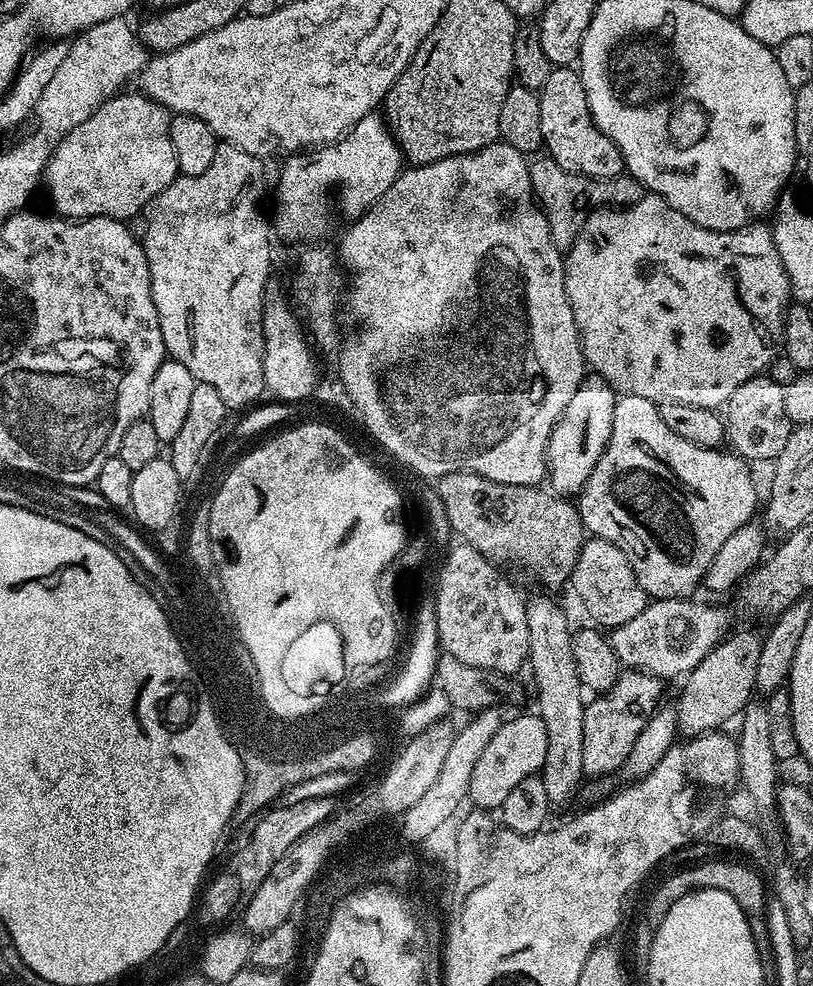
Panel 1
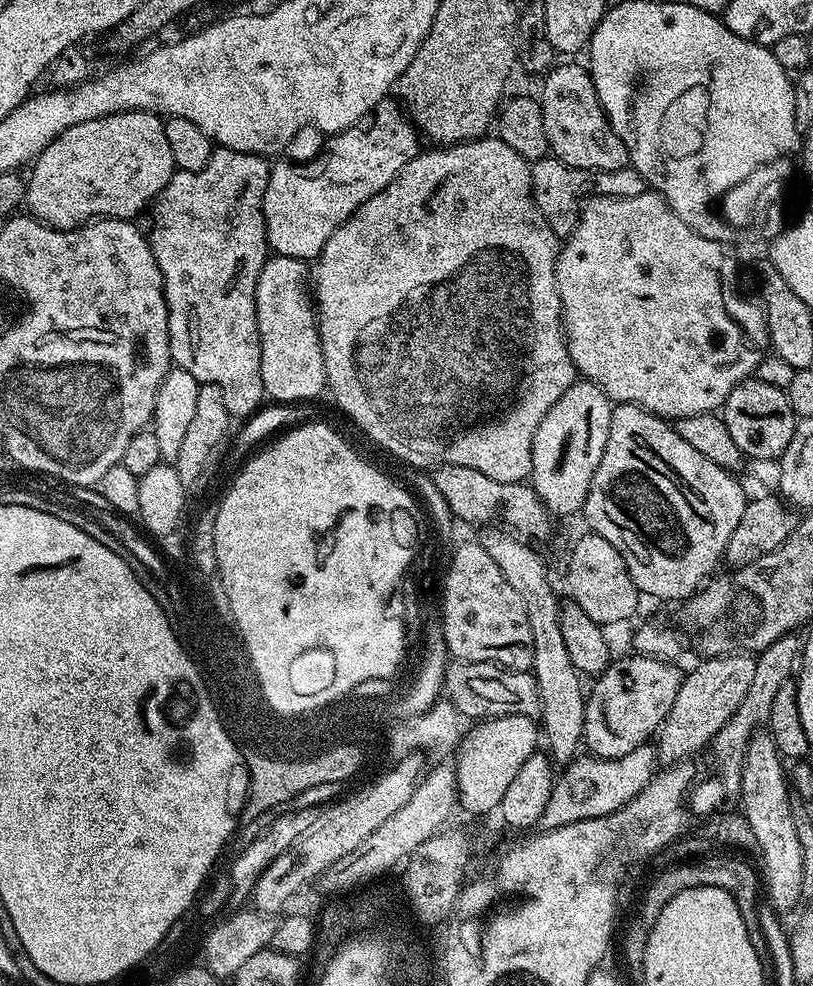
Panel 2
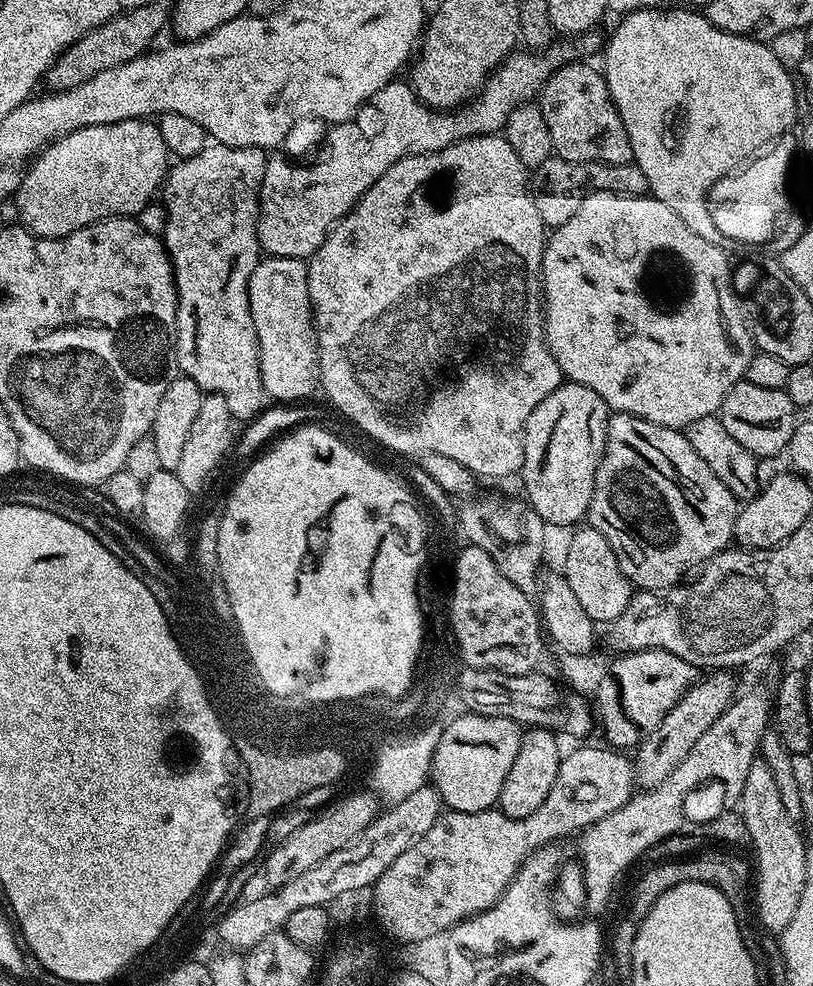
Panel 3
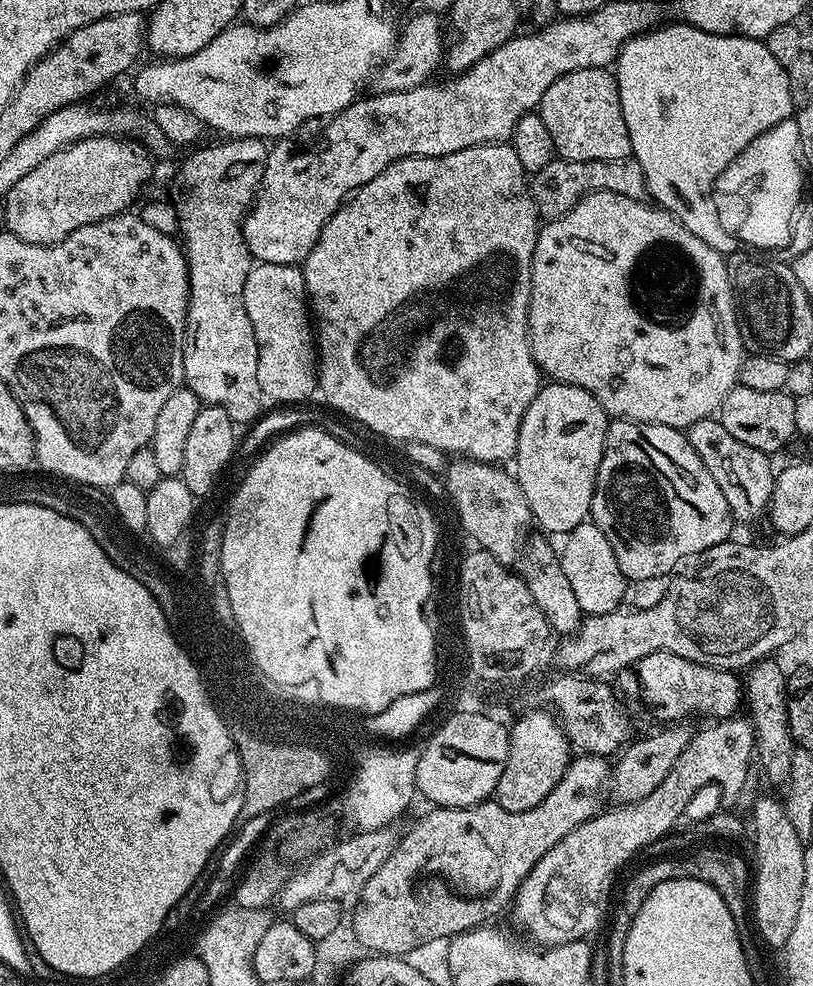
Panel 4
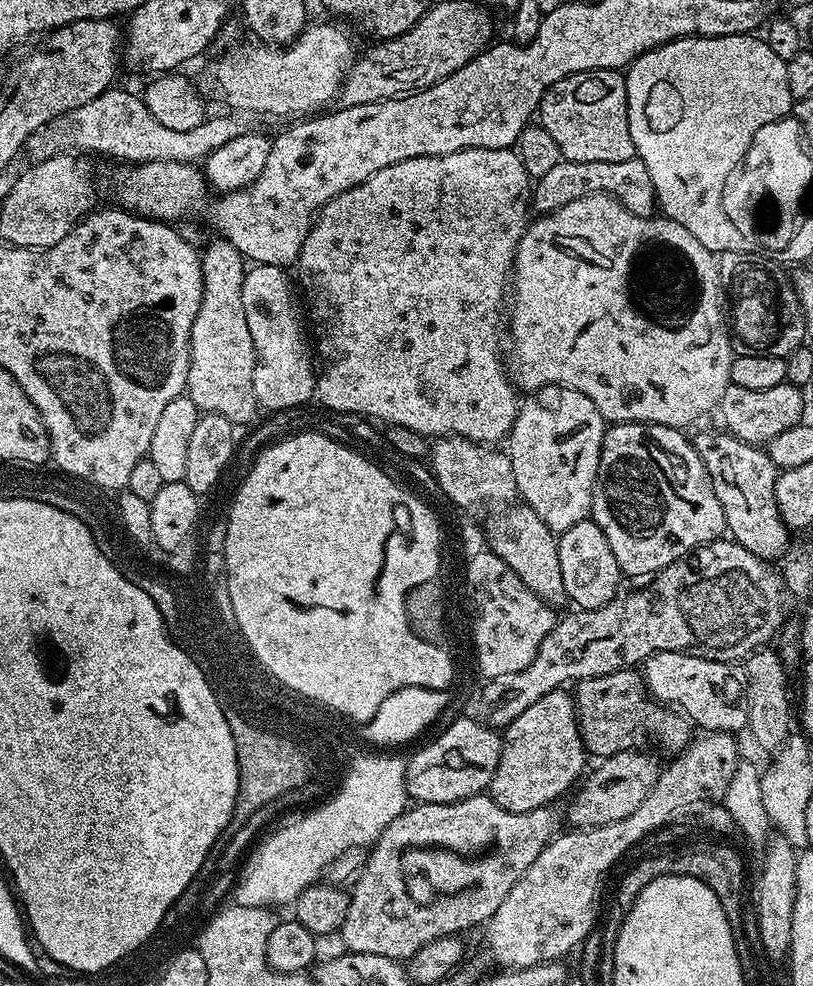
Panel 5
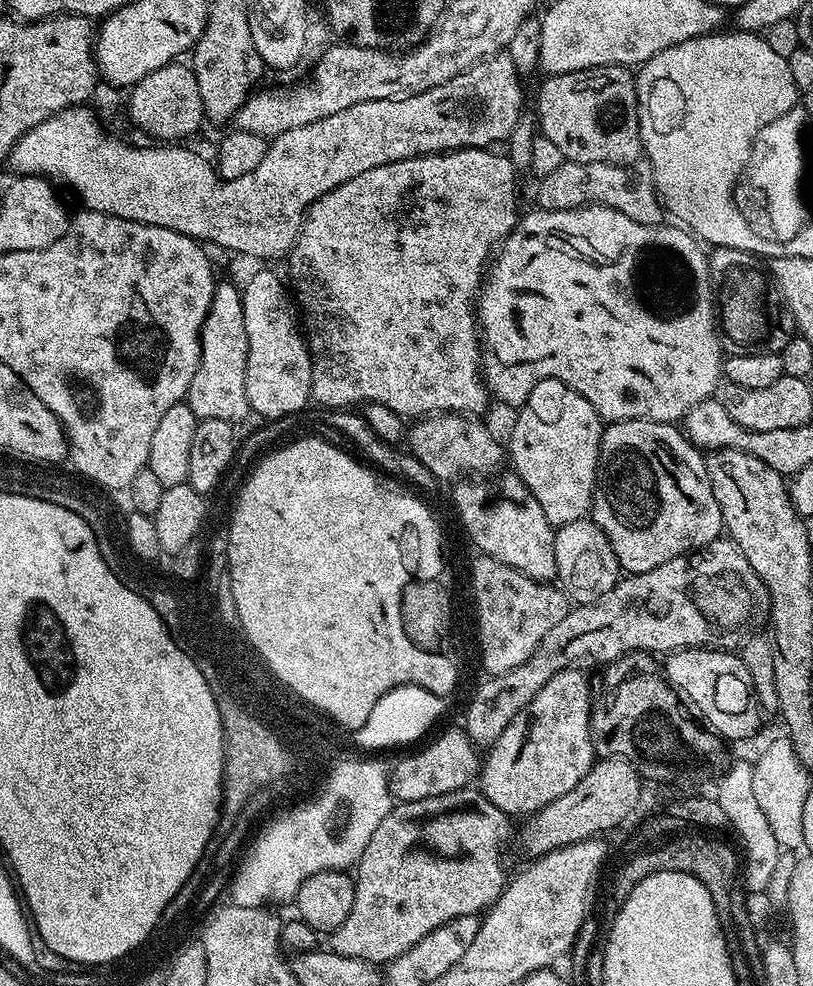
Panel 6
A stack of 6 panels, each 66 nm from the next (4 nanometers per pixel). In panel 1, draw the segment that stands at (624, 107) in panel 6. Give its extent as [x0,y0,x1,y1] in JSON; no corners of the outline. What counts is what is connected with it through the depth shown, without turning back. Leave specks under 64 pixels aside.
[538,67,625,180]

